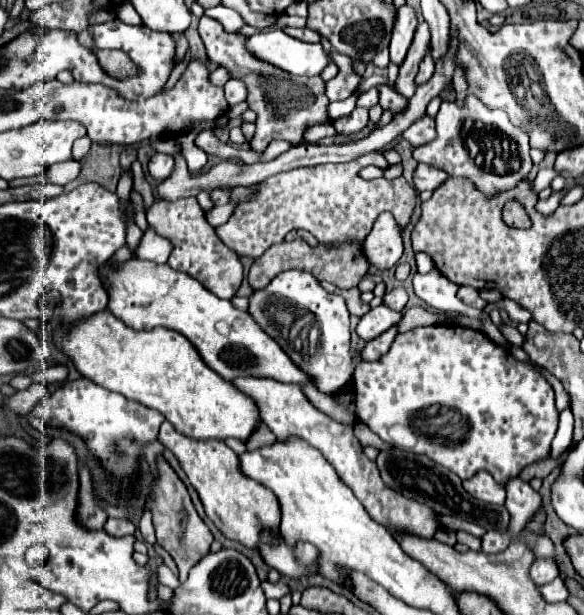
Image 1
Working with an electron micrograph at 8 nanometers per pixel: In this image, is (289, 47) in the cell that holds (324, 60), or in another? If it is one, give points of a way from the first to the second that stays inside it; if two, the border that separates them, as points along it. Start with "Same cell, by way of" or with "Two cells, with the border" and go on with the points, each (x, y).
Same cell, by way of (307, 62)

